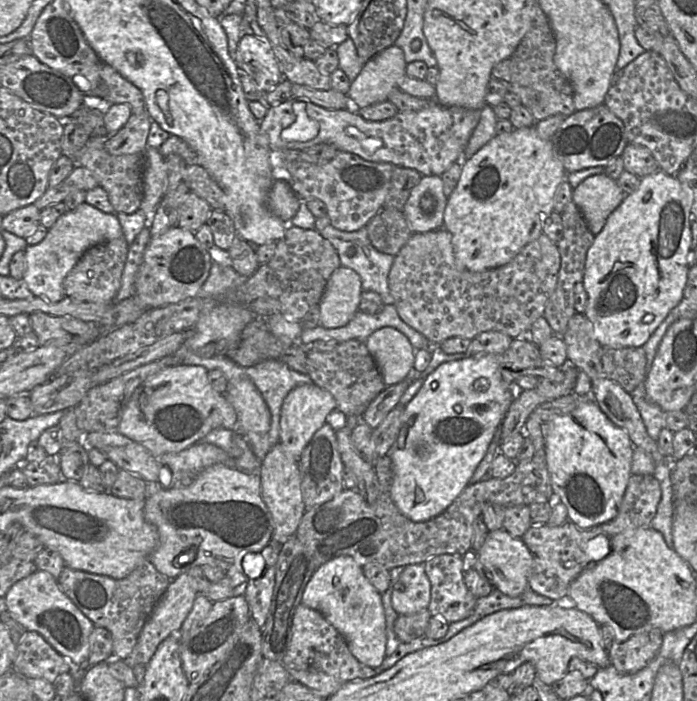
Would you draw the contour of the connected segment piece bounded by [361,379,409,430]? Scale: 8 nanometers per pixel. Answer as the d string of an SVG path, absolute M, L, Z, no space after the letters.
M408 379L386 387L366 408L361 416L361 421L376 429L386 418L389 412L395 408L401 396L409 387Z

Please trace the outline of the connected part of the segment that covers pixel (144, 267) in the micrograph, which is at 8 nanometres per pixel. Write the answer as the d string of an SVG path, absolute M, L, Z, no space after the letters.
M173 226L150 239L135 280L135 295L148 308L159 308L198 295L209 276L212 259L191 231Z

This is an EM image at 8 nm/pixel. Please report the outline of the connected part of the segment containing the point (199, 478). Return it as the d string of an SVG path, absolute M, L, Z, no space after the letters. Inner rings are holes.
M214 464L199 472L196 476L195 481L187 487L176 486L173 488L161 488L157 483L147 483L149 485L149 494L145 499L144 506L144 518L145 520L155 526L159 535L159 542L155 550L150 554L149 560L154 565L154 567L163 575L167 576L170 580L176 579L181 574L187 573L190 569L194 567L202 567L203 565L211 565L219 567L225 573L230 581L233 588L238 587L243 583L247 583L249 581L249 577L245 574L242 561L246 554L248 553L259 553L261 552L272 539L272 518L270 512L263 501L261 495L261 482L260 477L257 475L250 475L244 473L233 465L225 465L225 464ZM190 548L196 548L196 558L194 561L189 563L186 567L180 566L177 564L177 557L189 550Z

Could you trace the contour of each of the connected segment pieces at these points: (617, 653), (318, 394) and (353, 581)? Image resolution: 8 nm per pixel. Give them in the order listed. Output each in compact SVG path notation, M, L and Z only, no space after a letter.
M654 628L630 637L624 642L614 640L607 649L609 664L622 674L634 674L643 669L658 653L663 632Z
M314 383L301 384L285 397L280 416L279 442L284 450L298 460L315 432L326 422L327 417L337 408L334 397Z
M339 556L317 568L305 587L301 604L320 612L345 639L359 662L371 668L382 664L387 639L381 594L365 578L362 567L352 557Z

